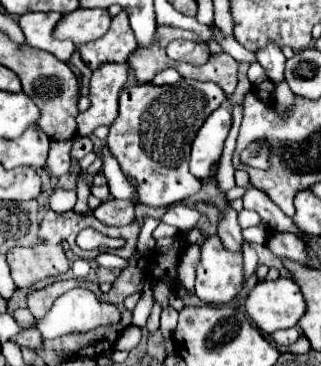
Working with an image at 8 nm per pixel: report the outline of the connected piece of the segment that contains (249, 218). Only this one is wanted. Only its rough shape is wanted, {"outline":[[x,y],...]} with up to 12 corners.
{"outline":[[242,210],[238,220],[242,228],[258,224],[260,216],[254,210]]}

